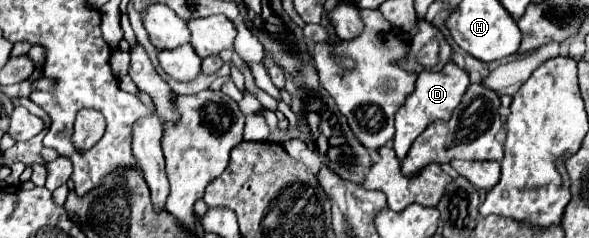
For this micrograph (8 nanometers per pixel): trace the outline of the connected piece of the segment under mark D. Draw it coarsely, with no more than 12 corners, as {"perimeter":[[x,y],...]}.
{"perimeter":[[456,63],[424,71],[396,113],[404,159],[432,123],[448,121],[468,89]]}

